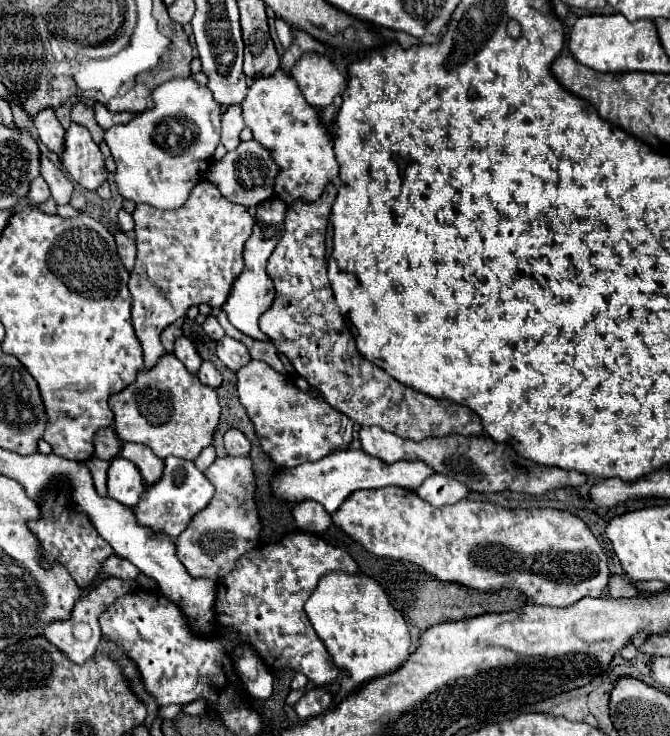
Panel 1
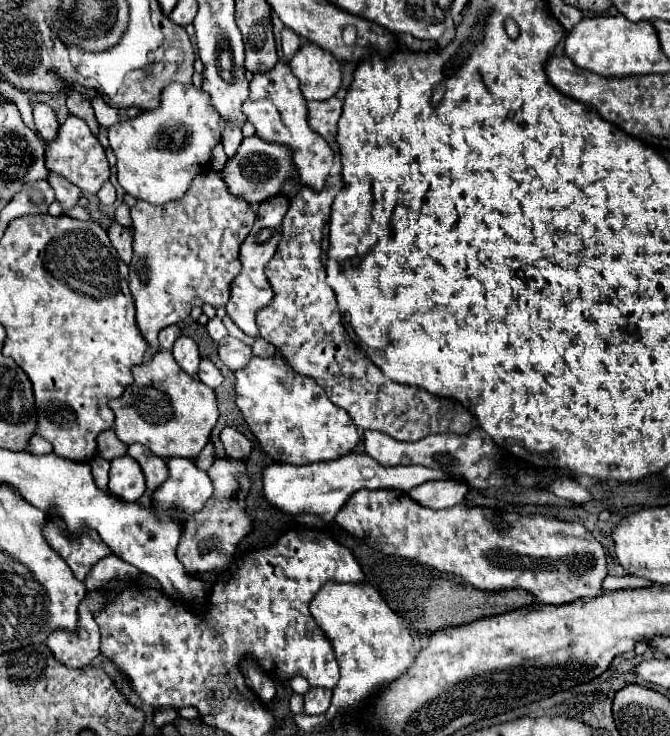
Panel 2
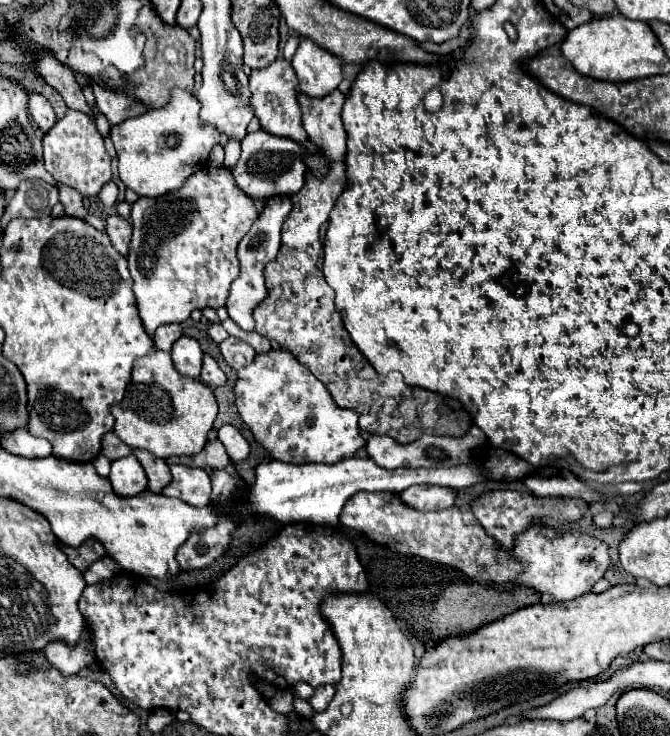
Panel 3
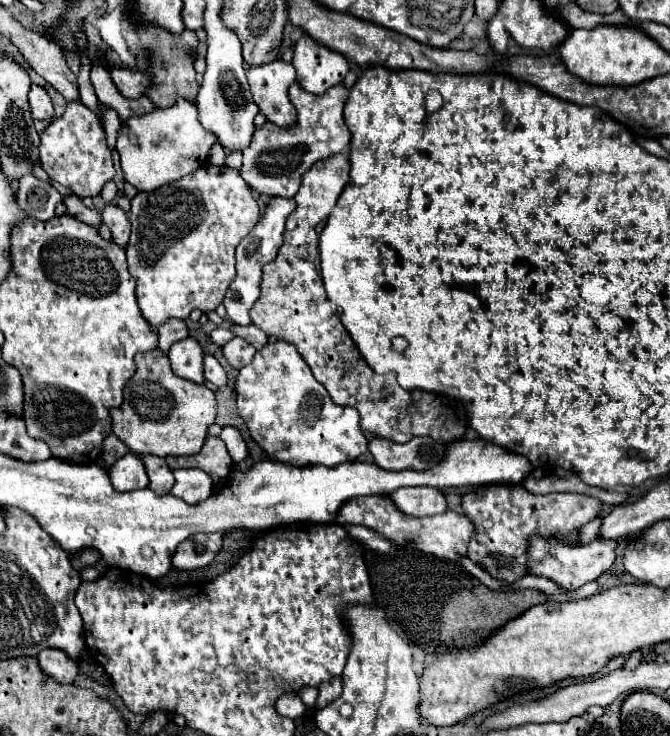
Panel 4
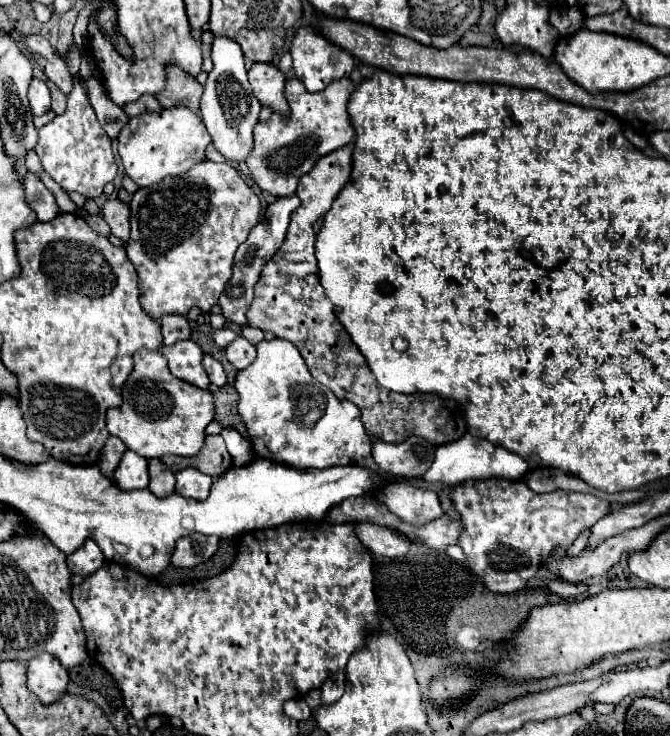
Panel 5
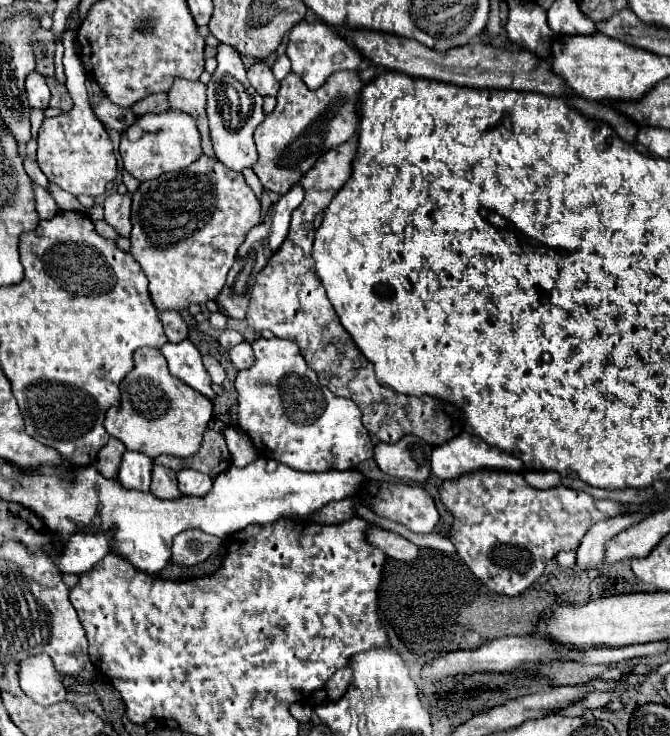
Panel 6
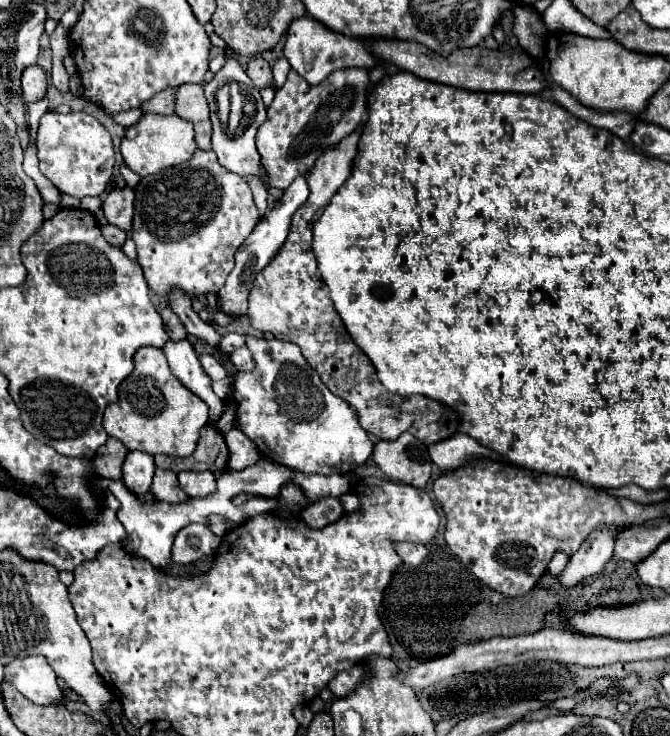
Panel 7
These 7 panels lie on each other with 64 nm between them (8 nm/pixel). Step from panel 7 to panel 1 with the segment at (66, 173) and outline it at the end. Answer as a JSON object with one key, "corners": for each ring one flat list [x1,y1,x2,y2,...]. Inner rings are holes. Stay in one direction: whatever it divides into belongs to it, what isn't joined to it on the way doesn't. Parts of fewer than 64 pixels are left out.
{"corners":[[72,122,72,126,66,130,66,142,60,162,72,176,72,180,88,190,96,190,108,178,104,156,98,144,94,144,90,132,80,124]]}

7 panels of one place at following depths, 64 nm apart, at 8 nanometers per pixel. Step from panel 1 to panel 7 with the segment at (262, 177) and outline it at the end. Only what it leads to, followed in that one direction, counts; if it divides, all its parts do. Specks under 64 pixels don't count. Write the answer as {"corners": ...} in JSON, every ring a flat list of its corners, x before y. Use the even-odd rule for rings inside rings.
{"corners":[[364,68,336,70,318,86,310,86,302,76,290,70,286,82,276,90,266,122,256,134,256,148,262,156,260,164,268,176,268,184,286,190,294,178,304,176,314,166,324,150,354,132,366,112,368,92,370,80]]}

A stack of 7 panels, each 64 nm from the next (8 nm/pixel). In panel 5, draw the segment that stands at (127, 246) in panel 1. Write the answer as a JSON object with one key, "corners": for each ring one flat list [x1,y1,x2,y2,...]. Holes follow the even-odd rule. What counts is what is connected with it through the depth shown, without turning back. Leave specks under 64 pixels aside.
{"corners":[[108,198,106,204,102,206,102,216,114,236,118,236,122,242,130,238,130,222,128,222,130,208,126,204,122,204,118,198]]}

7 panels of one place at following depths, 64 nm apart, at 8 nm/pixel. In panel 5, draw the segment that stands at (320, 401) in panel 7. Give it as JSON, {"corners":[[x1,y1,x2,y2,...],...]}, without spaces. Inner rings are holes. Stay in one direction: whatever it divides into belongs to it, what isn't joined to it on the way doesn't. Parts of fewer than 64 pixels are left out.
{"corners":[[262,340,258,346,256,360,238,372,236,376,236,390,238,390,238,414,242,416,246,430,252,438,254,448,260,456,278,460,282,464,294,468,330,468,330,466,346,466,358,464,364,456,370,454,370,438,360,422,360,408,352,402,340,402,328,388,320,382,312,382,312,374,300,356,298,348,288,340]]}

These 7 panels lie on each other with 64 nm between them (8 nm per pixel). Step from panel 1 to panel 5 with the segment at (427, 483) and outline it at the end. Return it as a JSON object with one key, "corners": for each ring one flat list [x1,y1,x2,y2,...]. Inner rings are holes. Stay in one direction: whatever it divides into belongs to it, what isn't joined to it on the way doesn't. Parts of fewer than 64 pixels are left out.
{"corners":[[386,484,382,490,374,492,376,498,382,498,388,510,392,510,400,520,422,526,438,516,442,516,442,506,438,494,428,488,418,488,412,484]]}

